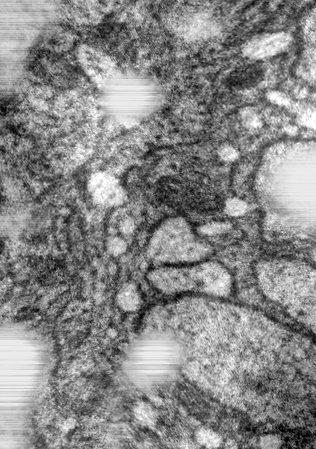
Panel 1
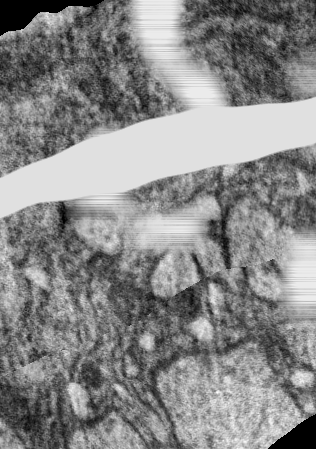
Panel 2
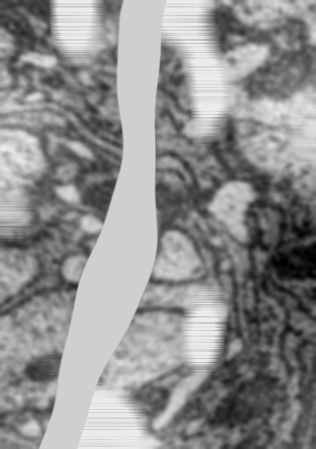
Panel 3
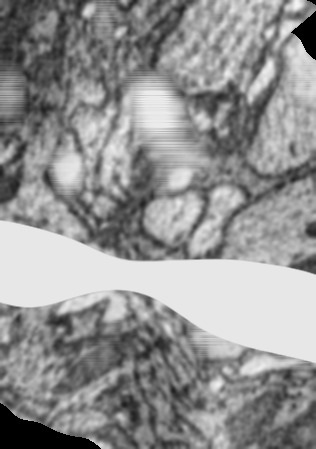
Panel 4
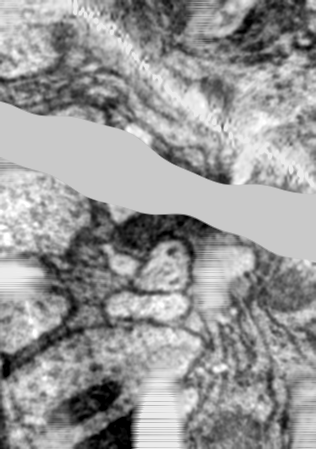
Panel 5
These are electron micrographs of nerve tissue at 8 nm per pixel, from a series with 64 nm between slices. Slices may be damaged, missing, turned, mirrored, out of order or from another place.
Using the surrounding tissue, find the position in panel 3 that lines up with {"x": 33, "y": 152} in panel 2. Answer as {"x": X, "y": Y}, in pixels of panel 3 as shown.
{"x": 292, "y": 174}

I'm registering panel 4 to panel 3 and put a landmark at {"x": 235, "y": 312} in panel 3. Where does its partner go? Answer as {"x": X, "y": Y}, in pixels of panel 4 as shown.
{"x": 189, "y": 352}

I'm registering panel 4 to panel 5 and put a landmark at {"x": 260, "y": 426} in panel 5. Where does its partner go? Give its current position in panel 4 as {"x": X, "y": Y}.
{"x": 231, "y": 447}

